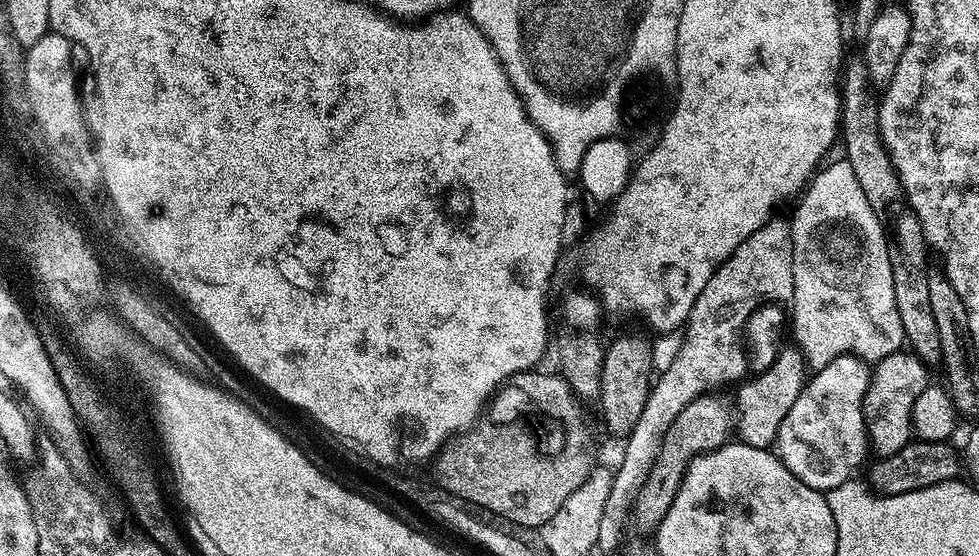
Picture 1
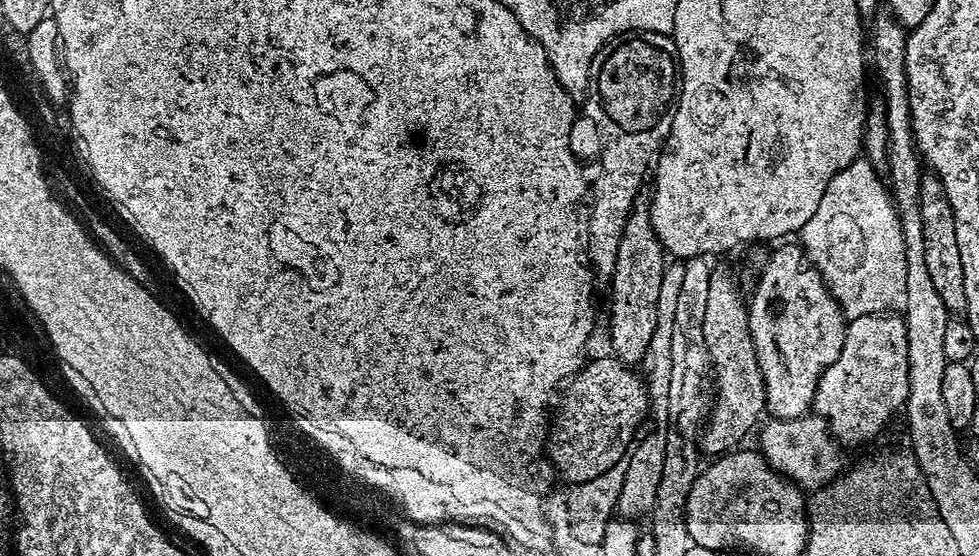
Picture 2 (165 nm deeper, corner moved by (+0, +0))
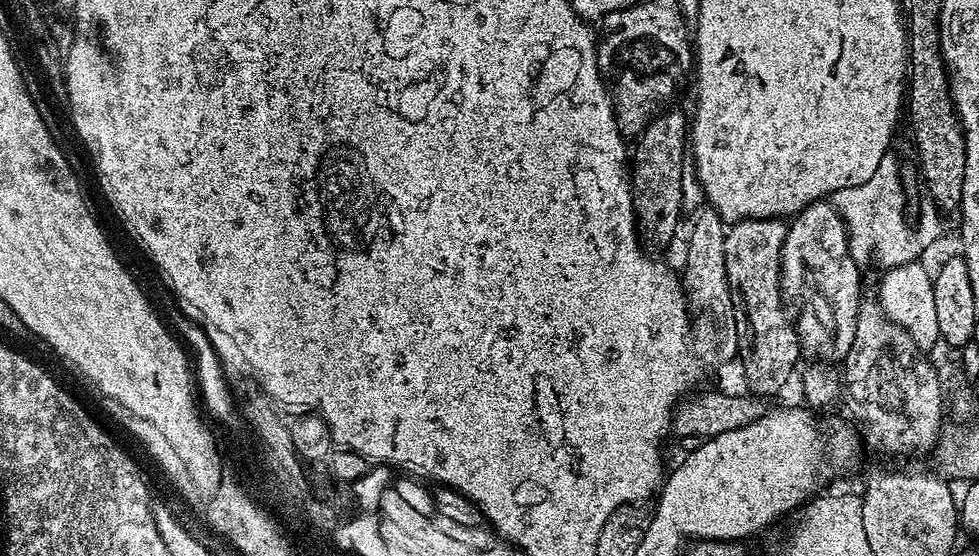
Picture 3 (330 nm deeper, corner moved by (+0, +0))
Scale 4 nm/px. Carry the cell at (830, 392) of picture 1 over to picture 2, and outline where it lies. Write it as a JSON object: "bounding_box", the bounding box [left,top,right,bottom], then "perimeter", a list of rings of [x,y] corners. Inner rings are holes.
{"bounding_box":[811,314,910,445],"perimeter":[[[896,314],[859,316],[848,320],[842,354],[822,374],[811,411],[828,424],[832,439],[841,445],[868,444],[908,401],[910,374],[906,326]]]}

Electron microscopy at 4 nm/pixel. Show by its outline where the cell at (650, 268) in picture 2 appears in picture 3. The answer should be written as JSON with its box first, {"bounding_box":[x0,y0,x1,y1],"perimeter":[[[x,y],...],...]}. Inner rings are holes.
{"bounding_box":[630,111,690,244],"perimeter":[[[661,111],[640,133],[630,156],[630,179],[632,182],[632,205],[636,211],[636,223],[648,231],[648,236],[656,244],[668,244],[676,232],[676,223],[682,217],[682,160],[690,148],[690,120],[680,112]]]}

